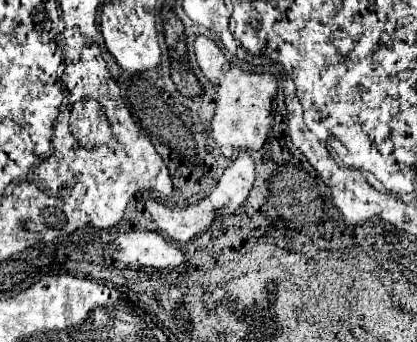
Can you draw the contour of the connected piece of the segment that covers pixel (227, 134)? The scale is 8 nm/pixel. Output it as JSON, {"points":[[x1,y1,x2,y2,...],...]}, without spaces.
{"points":[[194,34,194,51,196,51,196,61,202,69,202,75,214,85,216,89,216,113,210,121,210,131,220,147,224,157,234,157,242,149,258,151,268,135,268,129,272,127,272,99,276,97,278,81,270,73,248,73,242,71,236,65,230,65,224,51,218,47,214,39,208,35]]}

